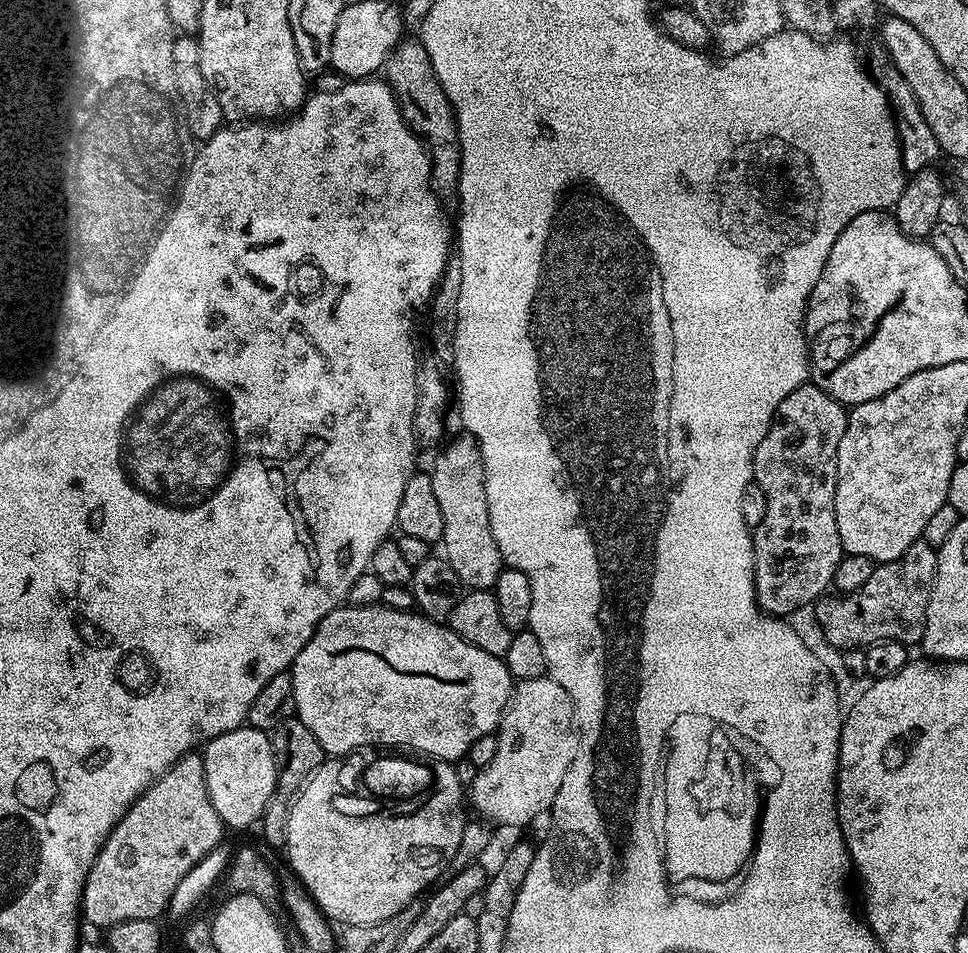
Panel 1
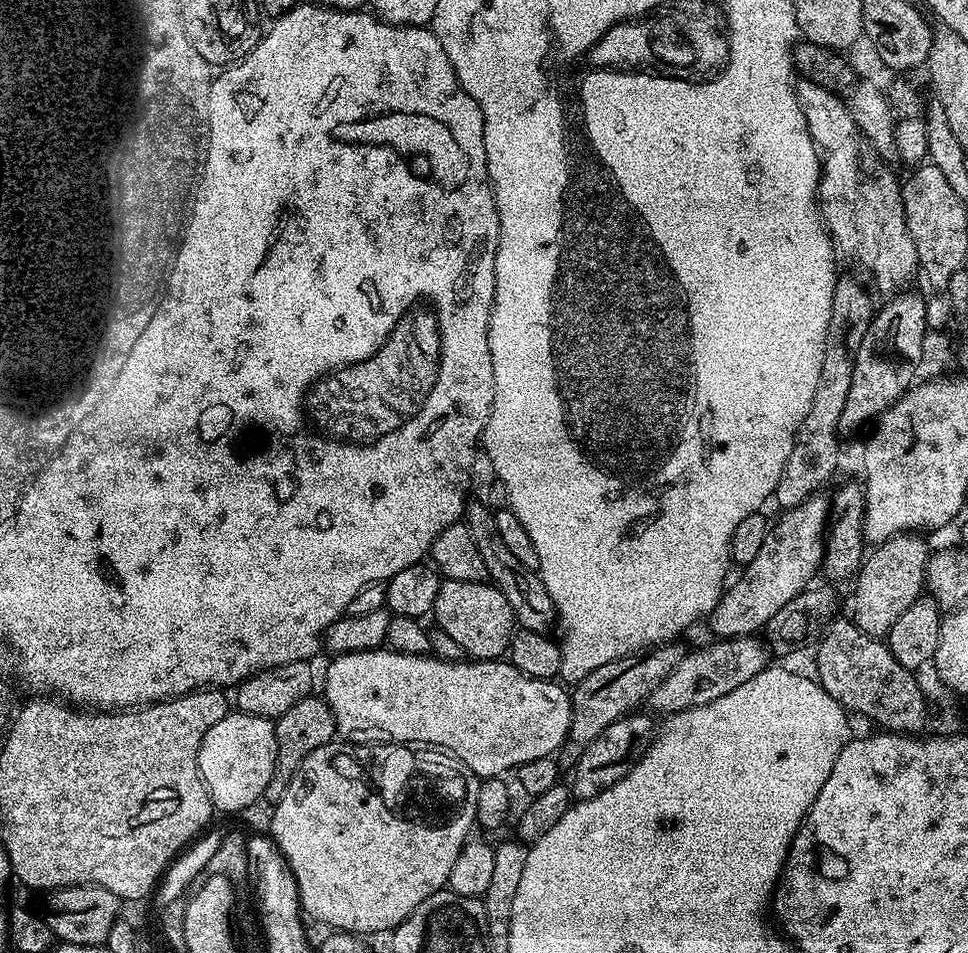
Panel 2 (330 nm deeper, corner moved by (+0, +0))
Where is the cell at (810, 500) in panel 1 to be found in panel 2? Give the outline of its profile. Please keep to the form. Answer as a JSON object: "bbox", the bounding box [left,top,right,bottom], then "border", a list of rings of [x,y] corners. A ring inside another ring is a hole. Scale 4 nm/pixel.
{"bbox":[707,494,830,640],"border":[[[824,494],[810,497],[806,502],[779,513],[780,521],[773,523],[766,534],[762,550],[754,562],[743,565],[740,577],[725,587],[724,595],[707,617],[713,637],[733,640],[739,636],[756,636],[790,598],[813,583],[821,571],[826,547],[826,529],[830,523],[830,500]]]}

